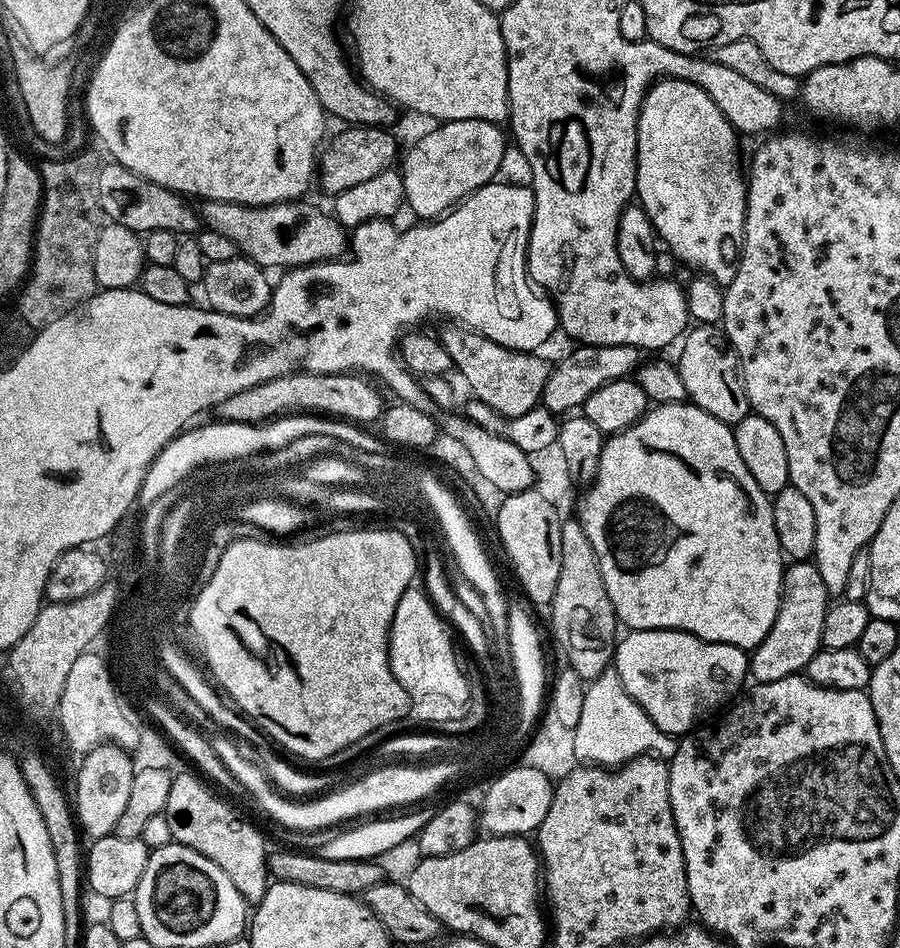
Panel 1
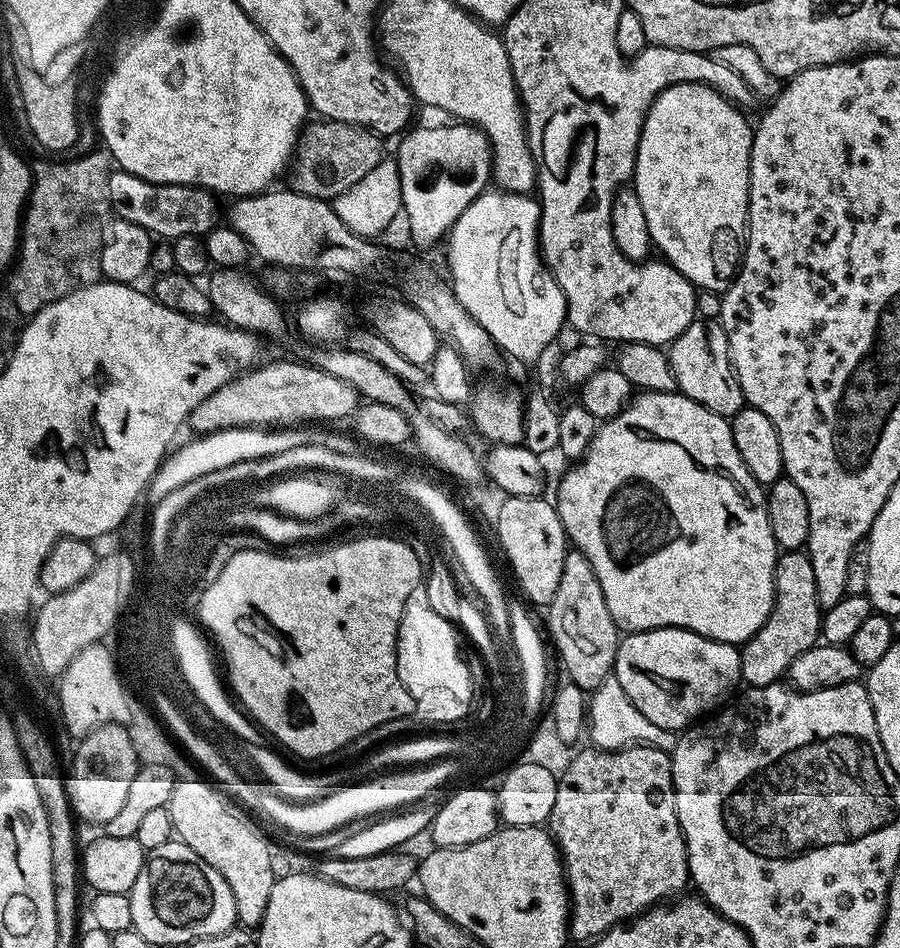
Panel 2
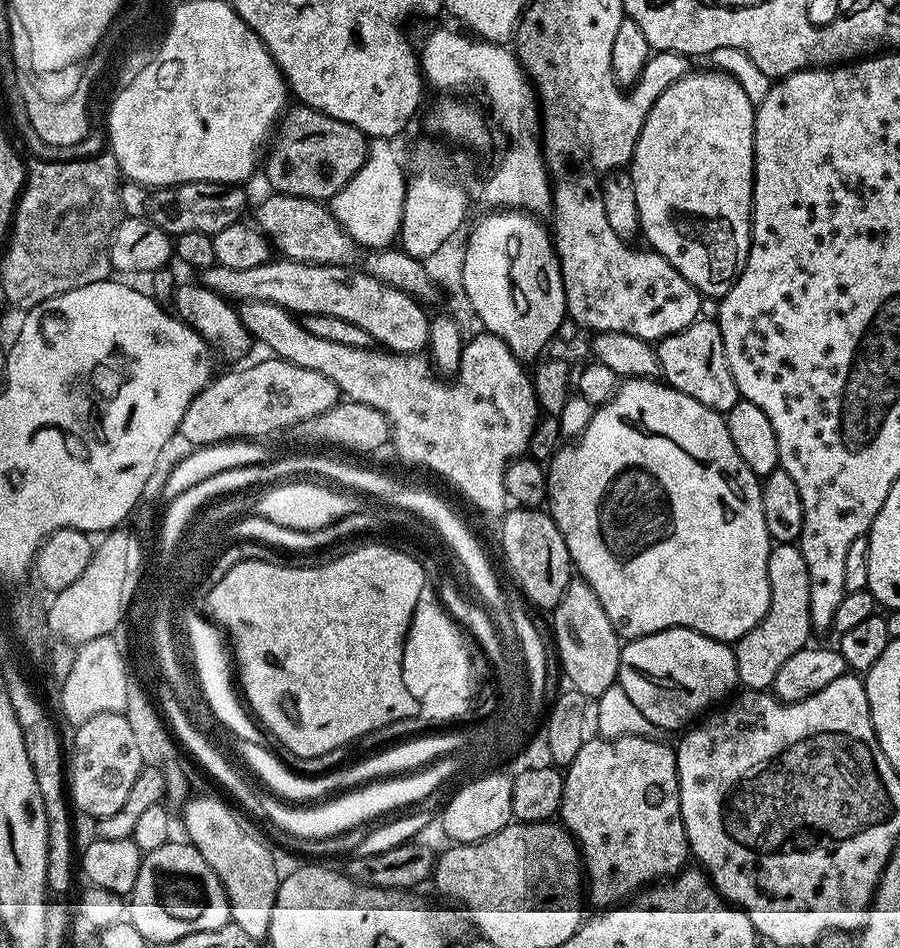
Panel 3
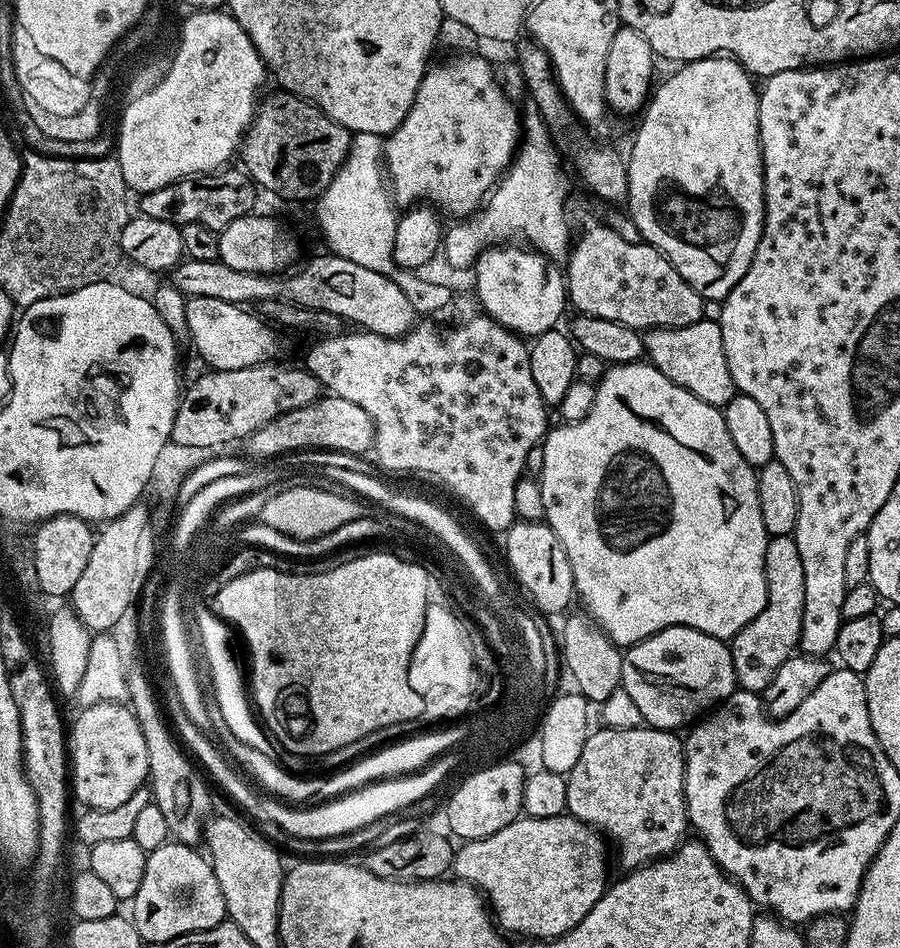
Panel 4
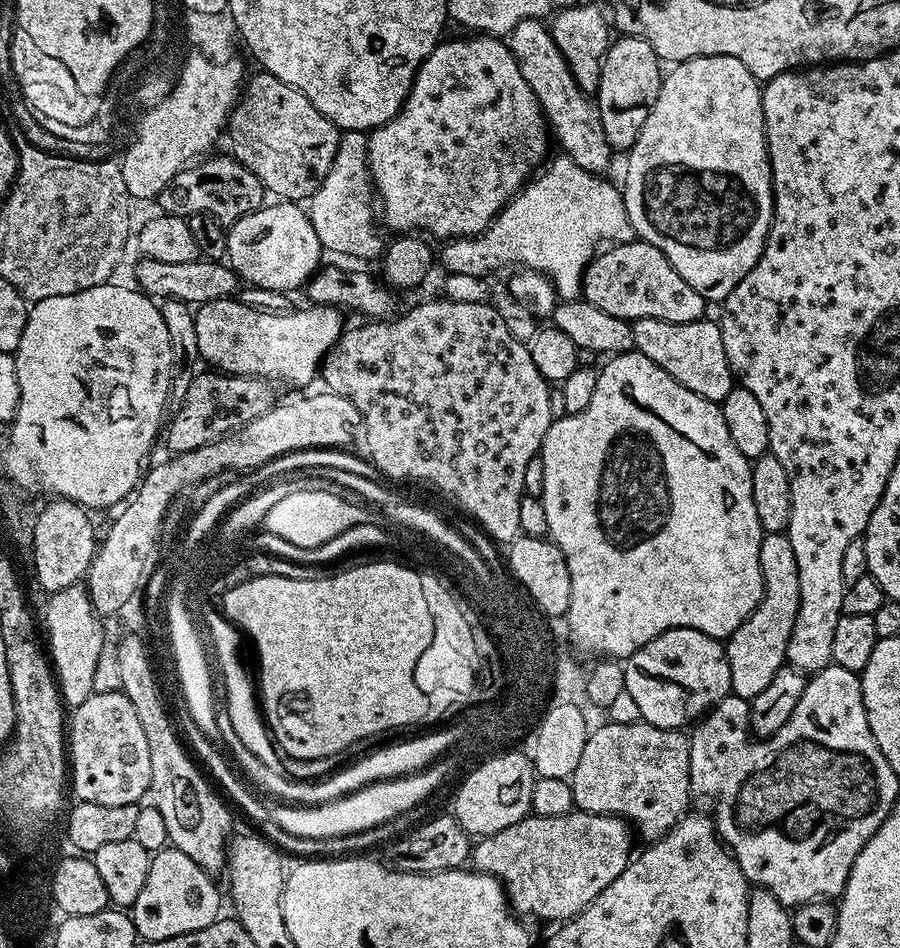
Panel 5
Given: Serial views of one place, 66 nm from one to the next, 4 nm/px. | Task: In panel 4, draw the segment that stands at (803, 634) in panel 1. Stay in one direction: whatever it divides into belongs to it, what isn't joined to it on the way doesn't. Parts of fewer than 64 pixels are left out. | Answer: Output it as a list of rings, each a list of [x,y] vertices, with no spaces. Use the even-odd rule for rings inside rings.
[[[774,536],[769,539],[764,569],[766,606],[762,606],[762,614],[758,614],[758,618],[742,626],[742,630],[738,630],[738,634],[730,641],[736,683],[743,691],[753,694],[763,693],[764,688],[770,686],[774,674],[778,674],[778,666],[782,666],[782,662],[786,662],[786,658],[790,658],[799,649],[802,634],[802,606],[806,606],[806,577],[802,570],[802,557],[798,555],[798,546],[792,536]]]

